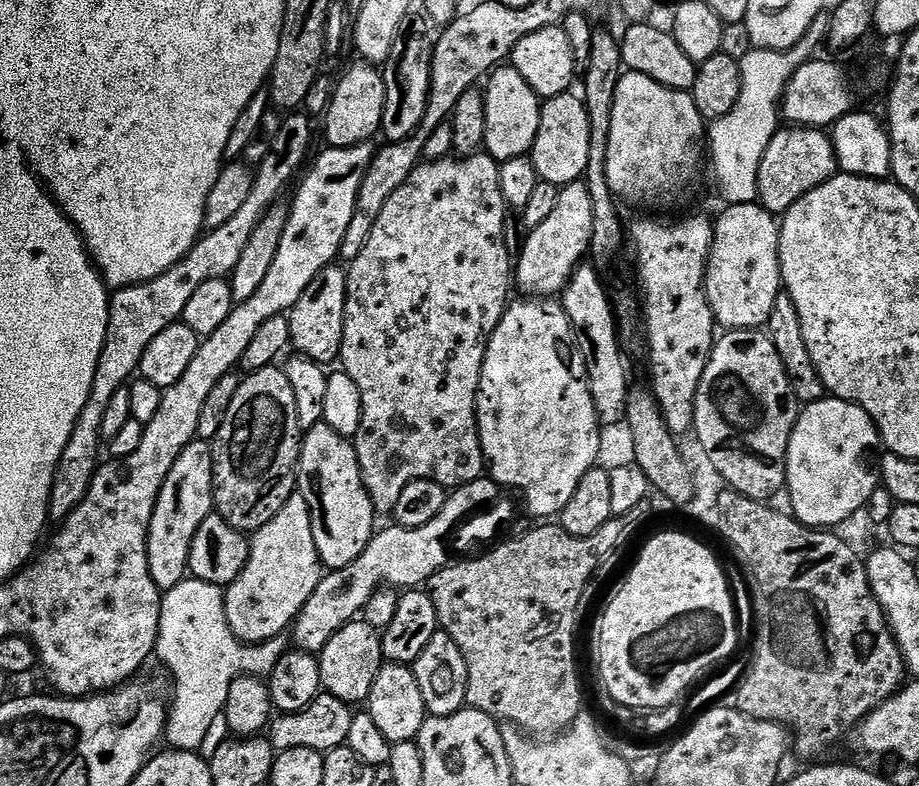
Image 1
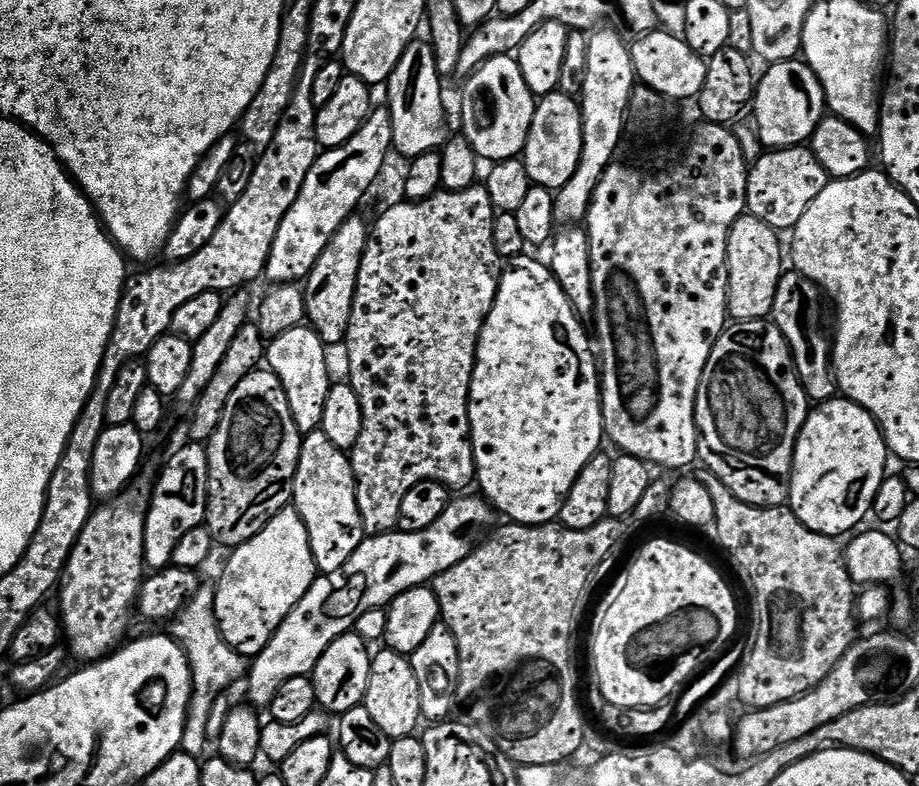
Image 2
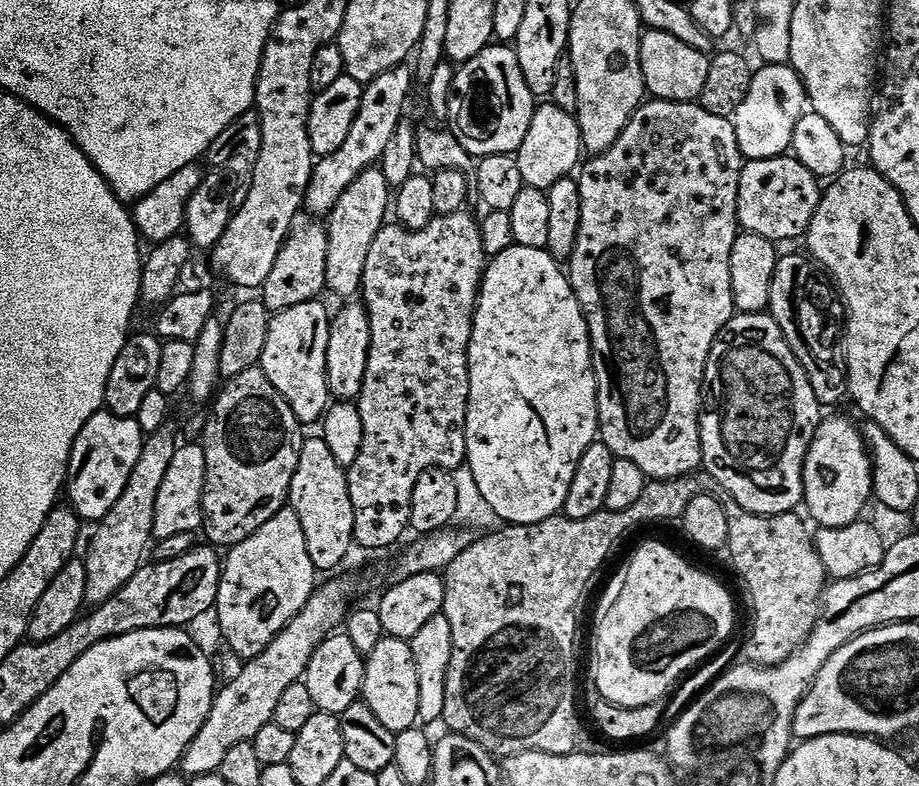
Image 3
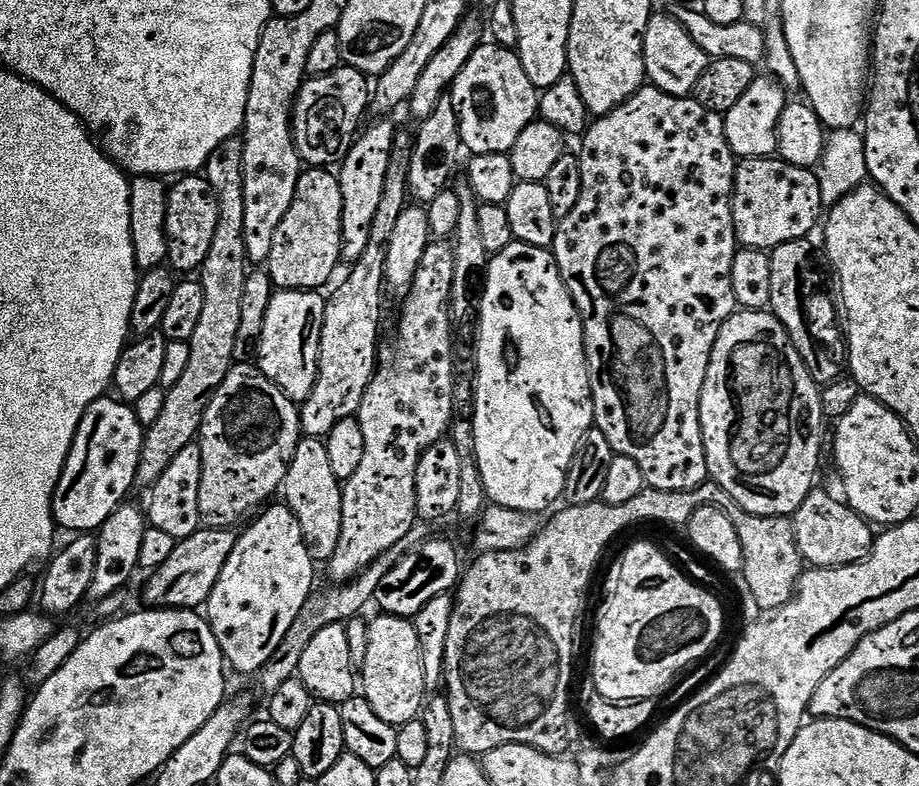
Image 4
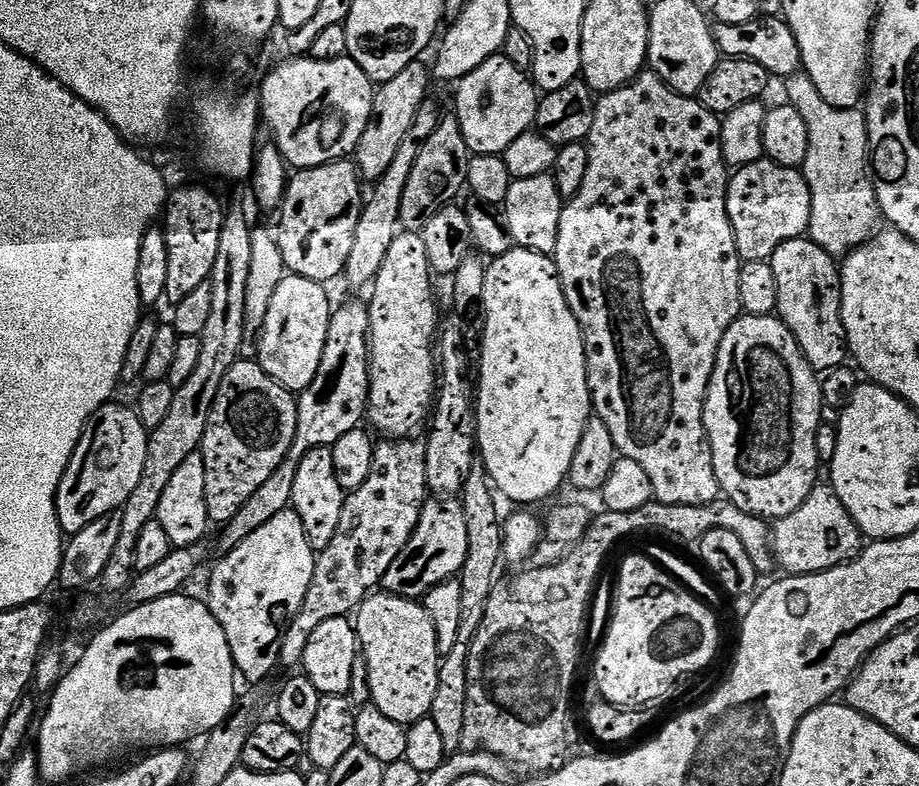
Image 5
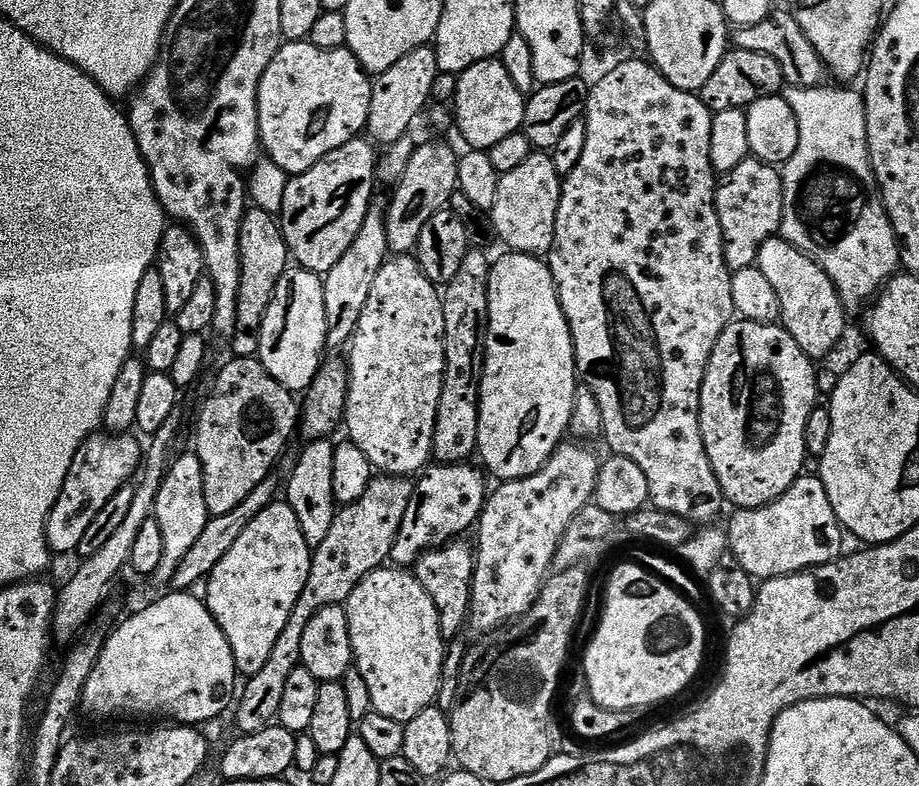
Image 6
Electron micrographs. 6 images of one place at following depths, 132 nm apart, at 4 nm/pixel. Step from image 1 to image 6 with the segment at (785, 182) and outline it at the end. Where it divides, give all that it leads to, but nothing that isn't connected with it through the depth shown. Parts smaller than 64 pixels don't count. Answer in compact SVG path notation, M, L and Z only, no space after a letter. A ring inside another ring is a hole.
M744 160L719 181L716 210L724 231L724 257L732 272L741 272L742 269L755 265L761 246L781 231L786 220L784 207L786 201L783 198L781 173L762 160Z

